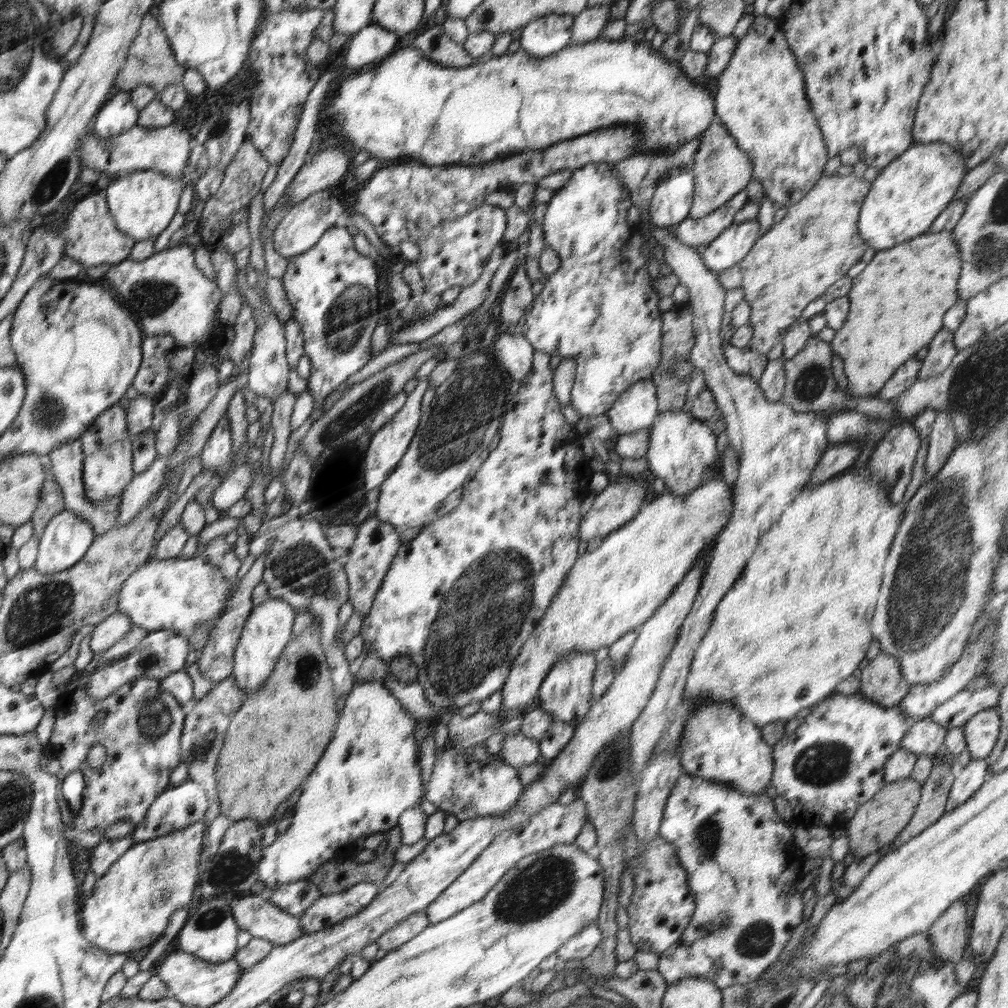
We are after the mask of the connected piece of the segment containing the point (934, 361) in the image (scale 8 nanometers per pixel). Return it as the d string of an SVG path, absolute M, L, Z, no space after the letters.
M942 327L932 338L928 346L928 354L921 360L922 368L918 379L926 379L939 376L952 362L954 355L958 352L954 347L953 332Z

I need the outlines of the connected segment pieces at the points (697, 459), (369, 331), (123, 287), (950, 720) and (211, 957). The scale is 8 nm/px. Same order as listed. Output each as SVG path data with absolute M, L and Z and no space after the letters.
M676 408L659 413L650 430L646 454L649 464L648 479L662 478L666 491L674 496L683 496L698 488L705 482L703 475L708 471L710 474L720 473L716 467L720 454L716 448L717 436L709 422L698 420L691 411Z
M335 225L324 232L310 251L287 258L287 269L282 282L288 302L292 306L292 319L300 325L304 335L304 355L310 358L312 372L307 391L315 399L326 399L336 388L350 379L370 362L372 339L378 322L378 290L376 290L376 266L373 257L354 250L352 234L346 225Z
M189 244L163 249L143 261L124 259L112 265L102 278L123 297L148 335L170 335L177 346L210 346L215 353L224 347L224 326L212 324L222 298L220 289L196 267L194 248Z
M991 685L984 689L957 692L927 716L944 728L956 728L966 724L975 714L999 704L1001 689Z
M227 894L198 903L191 909L186 923L176 936L180 949L212 964L232 959L236 952L236 936L240 932L239 924L234 922L232 913Z

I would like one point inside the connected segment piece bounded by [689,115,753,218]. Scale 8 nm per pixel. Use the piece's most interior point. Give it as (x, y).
(721, 169)

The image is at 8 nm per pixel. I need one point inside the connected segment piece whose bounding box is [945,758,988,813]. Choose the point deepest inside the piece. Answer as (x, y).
(965, 785)

